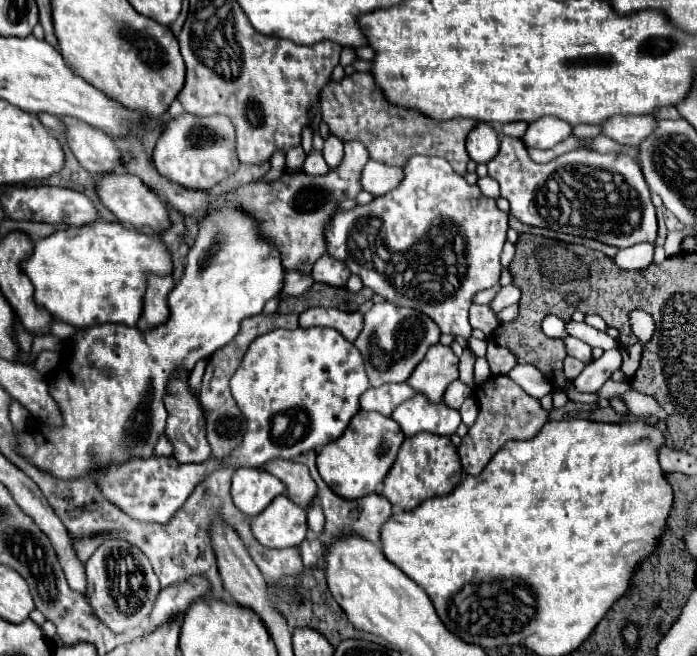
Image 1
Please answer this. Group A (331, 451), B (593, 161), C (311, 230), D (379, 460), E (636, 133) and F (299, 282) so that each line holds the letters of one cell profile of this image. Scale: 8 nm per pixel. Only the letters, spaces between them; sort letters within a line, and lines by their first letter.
A D
B
C
E
F

